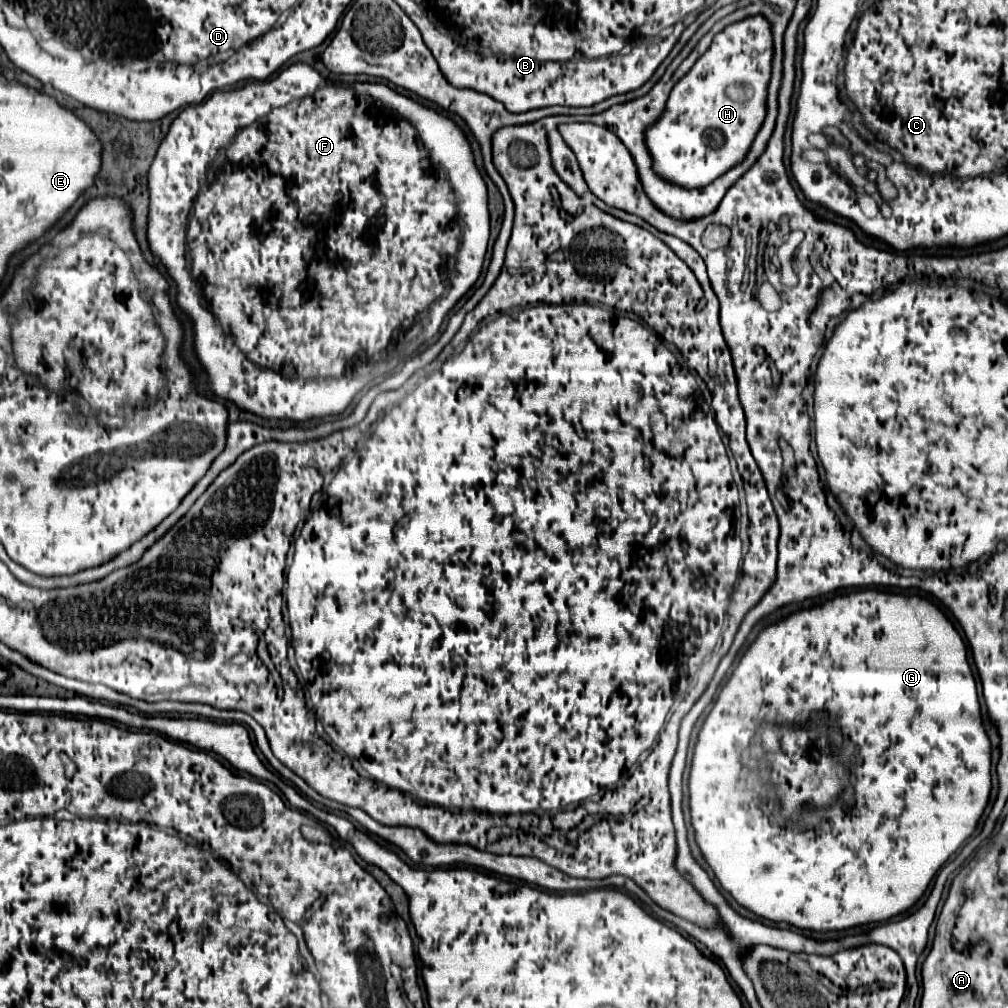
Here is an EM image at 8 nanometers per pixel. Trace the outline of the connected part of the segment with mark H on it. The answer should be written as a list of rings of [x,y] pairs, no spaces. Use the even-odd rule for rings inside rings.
[[[755,15],[725,27],[693,69],[673,87],[665,113],[645,131],[655,171],[683,187],[705,187],[747,155],[767,111],[771,25]]]

